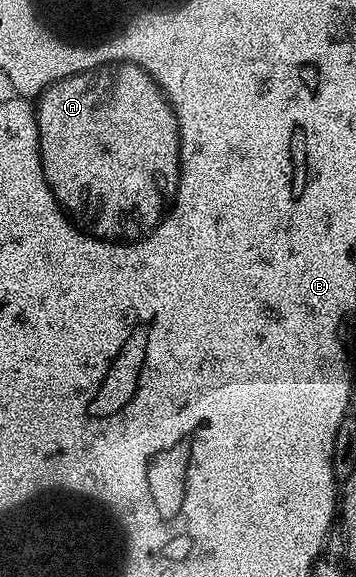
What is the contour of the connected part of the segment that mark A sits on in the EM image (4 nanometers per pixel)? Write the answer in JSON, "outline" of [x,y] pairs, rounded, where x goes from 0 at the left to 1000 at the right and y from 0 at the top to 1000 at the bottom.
{"outline":[[[312,107],[135,149],[98,179],[121,305],[171,362],[242,406],[301,419],[382,419],[463,376],[508,310],[503,215],[463,159],[402,118]]]}

